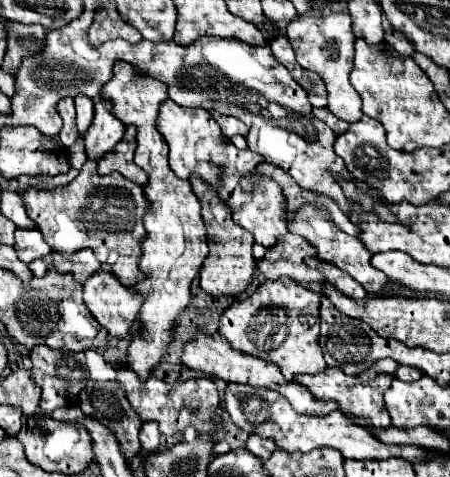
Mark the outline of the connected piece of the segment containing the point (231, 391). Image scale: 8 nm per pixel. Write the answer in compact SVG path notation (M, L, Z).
M228 384L226 388L226 410L230 412L232 420L236 426L240 426L242 430L246 430L248 434L258 434L258 436L266 436L276 440L278 448L286 450L286 452L310 452L314 448L334 448L338 452L342 452L344 458L356 458L356 460L386 460L390 456L398 456L404 460L416 460L422 458L424 448L416 448L416 446L388 446L382 444L380 440L376 440L368 430L356 426L356 424L348 424L346 416L338 410L330 412L330 416L308 416L308 414L298 414L294 412L294 408L290 408L290 402L280 396L274 390L260 390L248 384Z

